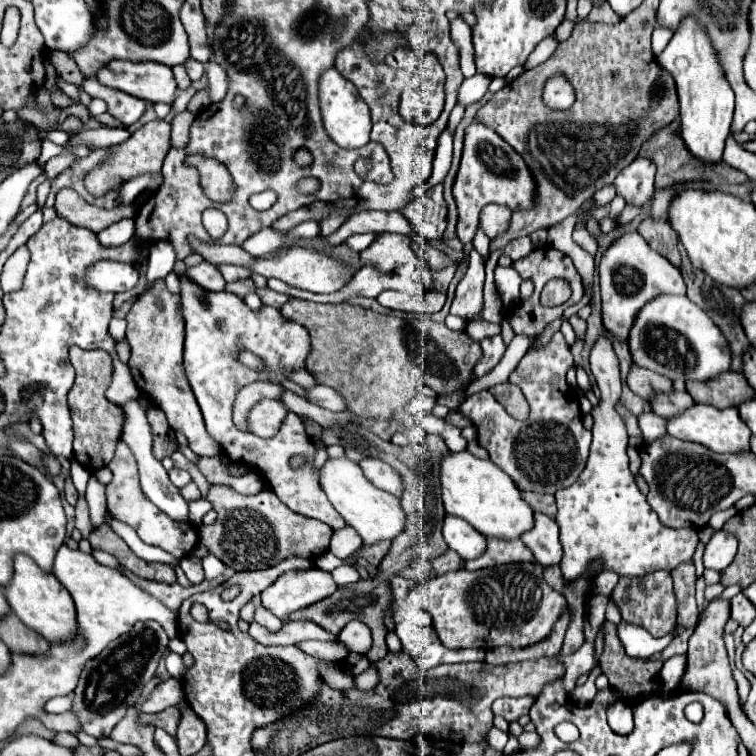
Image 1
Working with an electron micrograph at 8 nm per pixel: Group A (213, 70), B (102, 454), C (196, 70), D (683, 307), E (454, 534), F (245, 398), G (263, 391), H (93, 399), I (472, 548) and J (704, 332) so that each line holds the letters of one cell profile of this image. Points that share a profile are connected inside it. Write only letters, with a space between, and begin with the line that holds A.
A
B H
C
D J
E I
F G

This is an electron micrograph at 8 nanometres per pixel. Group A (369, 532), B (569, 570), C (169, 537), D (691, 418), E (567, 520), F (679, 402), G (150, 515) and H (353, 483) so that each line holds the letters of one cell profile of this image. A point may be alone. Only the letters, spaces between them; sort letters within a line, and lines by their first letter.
A H
B E
C G
D
F

